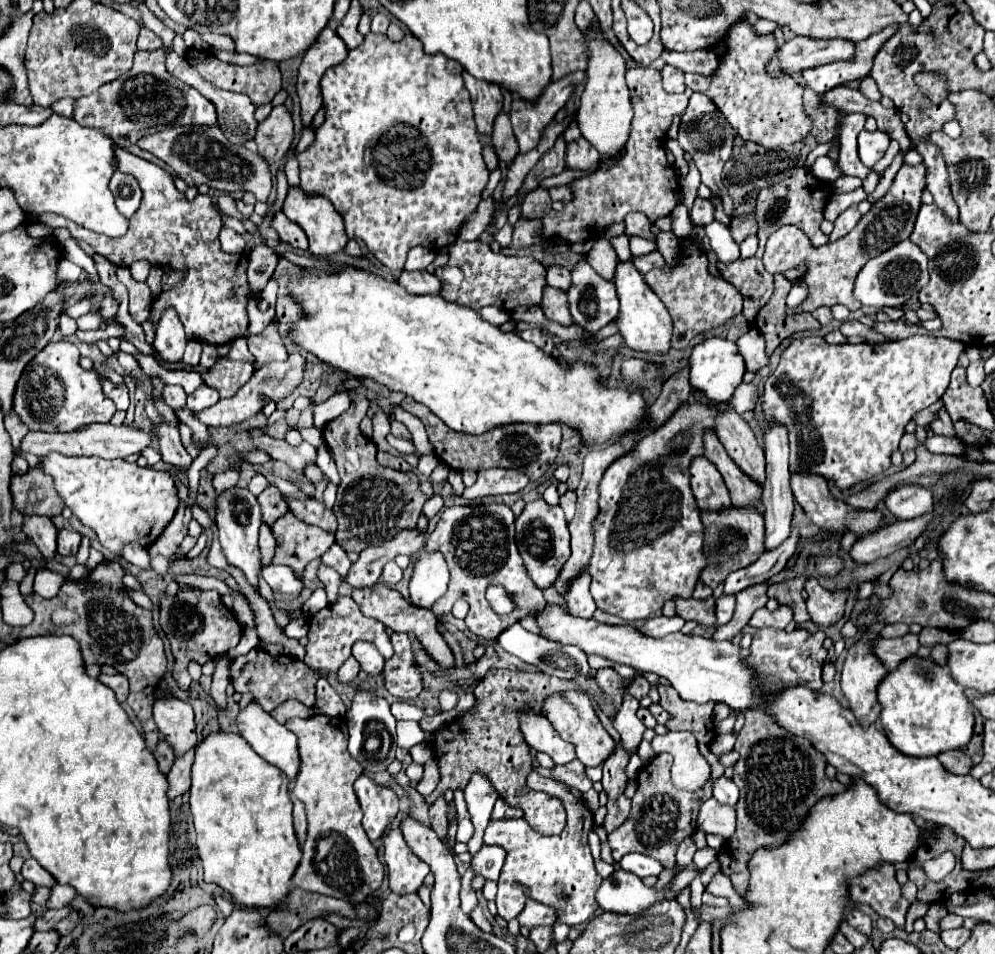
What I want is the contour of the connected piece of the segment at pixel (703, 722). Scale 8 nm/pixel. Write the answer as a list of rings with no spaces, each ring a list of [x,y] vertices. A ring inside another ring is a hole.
[[[659,686],[659,704],[671,714],[669,722],[665,724],[669,731],[689,730],[695,734],[699,742],[699,752],[711,764],[713,778],[719,778],[725,768],[719,764],[719,758],[709,750],[711,740],[715,738],[715,724],[713,724],[713,702],[709,704],[695,704],[679,698],[673,686]]]

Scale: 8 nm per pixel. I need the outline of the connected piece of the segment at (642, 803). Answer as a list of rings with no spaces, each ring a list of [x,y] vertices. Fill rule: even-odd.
[[[657,756],[639,774],[637,792],[633,796],[633,806],[627,822],[621,824],[613,834],[609,834],[609,846],[613,850],[615,862],[619,862],[629,852],[639,852],[659,860],[665,868],[675,866],[675,850],[681,840],[691,836],[697,826],[697,810],[701,802],[711,798],[711,778],[697,792],[681,792],[671,782],[671,756]]]

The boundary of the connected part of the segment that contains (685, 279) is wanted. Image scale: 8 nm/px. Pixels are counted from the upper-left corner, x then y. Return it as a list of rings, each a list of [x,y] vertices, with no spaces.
[[[693,240],[683,242],[681,254],[683,256],[679,264],[673,268],[673,272],[665,272],[663,268],[659,268],[643,276],[647,286],[655,290],[655,294],[661,298],[661,302],[667,306],[673,318],[673,340],[671,340],[673,348],[687,348],[697,334],[723,326],[729,318],[741,314],[743,306],[741,292],[707,270],[707,256]]]

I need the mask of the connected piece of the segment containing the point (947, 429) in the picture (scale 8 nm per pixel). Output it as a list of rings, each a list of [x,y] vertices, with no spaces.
[[[941,408],[937,412],[937,418],[929,424],[929,428],[935,432],[935,434],[941,434],[941,436],[955,436],[955,428],[953,428],[953,420],[949,418],[947,410]]]

